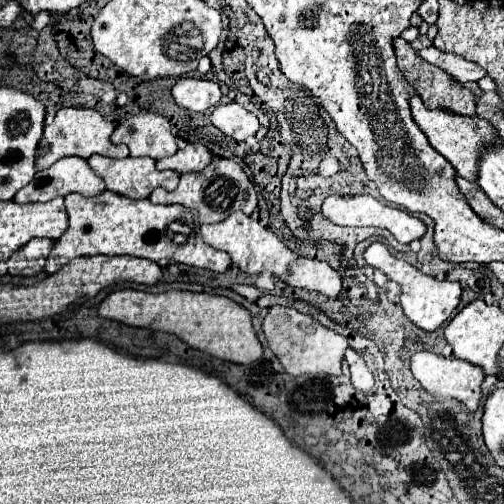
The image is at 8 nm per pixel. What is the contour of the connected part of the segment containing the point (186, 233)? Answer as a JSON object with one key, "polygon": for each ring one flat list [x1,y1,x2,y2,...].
{"polygon":[[107,190,95,198,69,194,65,196,65,208,69,214,69,228,55,242,55,248,47,258,47,274,59,272,73,258,97,254,135,256,155,262,173,260,179,264,207,268,213,272,225,272,231,266,231,260,225,252,219,252,203,242,197,212,191,208,151,204,149,200,129,200]]}

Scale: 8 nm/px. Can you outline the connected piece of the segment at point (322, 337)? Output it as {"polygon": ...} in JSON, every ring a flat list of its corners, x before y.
{"polygon":[[273,306,269,308,269,314,263,320,263,332,269,342,269,348,279,358,289,376,303,376,303,374,341,376,341,364,349,344,341,334,321,326,315,318,305,316,293,308]]}

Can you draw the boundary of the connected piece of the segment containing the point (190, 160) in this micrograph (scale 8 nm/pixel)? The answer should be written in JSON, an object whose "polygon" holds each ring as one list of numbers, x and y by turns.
{"polygon":[[187,144,175,156,157,162,159,170,175,170,177,174,199,172,211,162,211,152,203,144]]}

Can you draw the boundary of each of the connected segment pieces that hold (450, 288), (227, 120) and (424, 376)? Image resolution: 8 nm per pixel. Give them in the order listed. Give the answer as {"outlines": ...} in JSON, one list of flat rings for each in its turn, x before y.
{"outlines":[[[373,242,365,254,363,254,367,266,373,266,377,270,381,270,389,280,397,282,403,292,401,292,401,308,405,312,405,316,421,330,425,332,435,332,445,320,451,318,451,314,455,312,455,308,459,306,461,302,461,284,459,282,449,282,449,280,443,280,439,282,437,278,433,276,425,276,421,270,417,270,415,266,411,266,409,262,393,256,389,252,389,248,383,244,383,242]],[[221,104,211,112,211,124,219,128,225,136,231,136,233,140,241,142,249,136,255,136,259,130,259,122,255,114,247,112,241,104]],[[417,352,411,356,411,364,409,364,413,376,419,380,421,388,425,392,429,392,431,396,435,396,437,400,443,398,455,398,459,402,463,402,471,412,477,410,479,402,481,402,481,382,485,378,483,370,479,370,477,366,469,364,469,362,461,362,457,358,445,358,445,356,437,356,433,352]]]}

